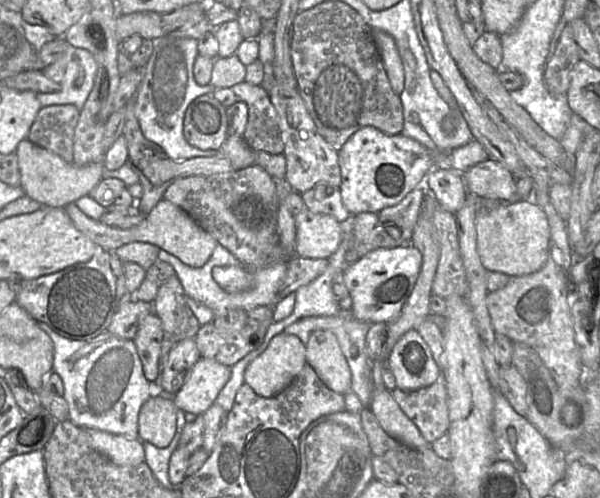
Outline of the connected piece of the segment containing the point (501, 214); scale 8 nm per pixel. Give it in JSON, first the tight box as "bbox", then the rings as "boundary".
{"bbox":[475,200,550,276],"boundary":[[[532,200],[501,203],[487,212],[478,212],[475,226],[478,254],[488,272],[523,276],[540,270],[546,264],[550,227],[545,212]]]}

